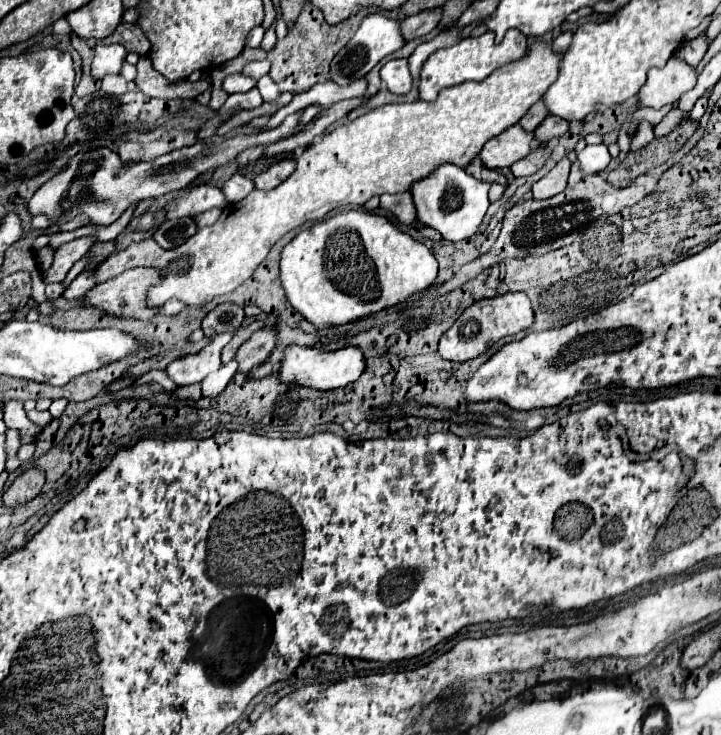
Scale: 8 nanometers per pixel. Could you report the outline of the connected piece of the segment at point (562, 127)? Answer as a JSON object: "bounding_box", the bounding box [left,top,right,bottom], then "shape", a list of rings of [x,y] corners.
{"bounding_box":[533,116,569,142],"shape":[[[547,116],[533,132],[533,138],[535,138],[535,142],[549,142],[553,138],[563,136],[567,130],[569,130],[569,122],[563,122],[557,116]]]}

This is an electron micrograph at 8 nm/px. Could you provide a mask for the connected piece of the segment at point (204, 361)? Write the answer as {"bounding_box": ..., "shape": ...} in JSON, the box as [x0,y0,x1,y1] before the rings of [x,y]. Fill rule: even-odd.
{"bounding_box":[165,332,235,388],"shape":[[[235,332],[217,335],[201,352],[173,360],[165,370],[167,376],[175,382],[177,388],[199,384],[207,374],[221,368],[221,348],[229,343],[234,335]]]}

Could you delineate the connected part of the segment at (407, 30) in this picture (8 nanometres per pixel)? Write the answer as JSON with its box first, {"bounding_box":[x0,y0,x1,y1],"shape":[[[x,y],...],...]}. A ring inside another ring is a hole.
{"bounding_box":[401,8,441,42],"shape":[[[441,8],[431,10],[431,12],[415,14],[415,16],[401,22],[401,36],[405,38],[405,42],[421,38],[421,36],[425,36],[427,32],[431,32],[437,26],[439,18],[441,18]]]}

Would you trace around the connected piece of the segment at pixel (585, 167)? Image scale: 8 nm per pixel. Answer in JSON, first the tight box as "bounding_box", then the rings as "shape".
{"bounding_box":[577,144,611,176],"shape":[[[597,144],[597,146],[585,146],[585,150],[577,154],[577,160],[581,164],[581,174],[587,176],[587,174],[603,172],[609,166],[611,156],[605,144]]]}

